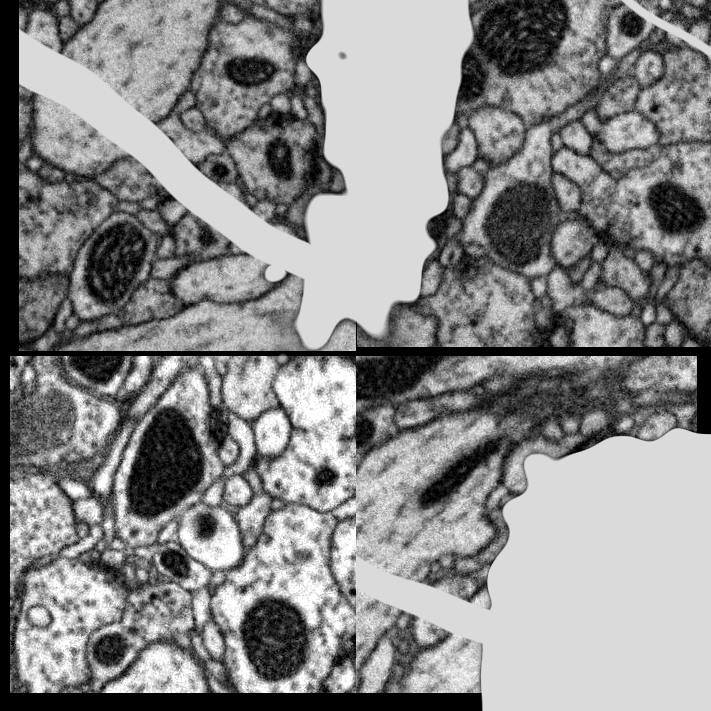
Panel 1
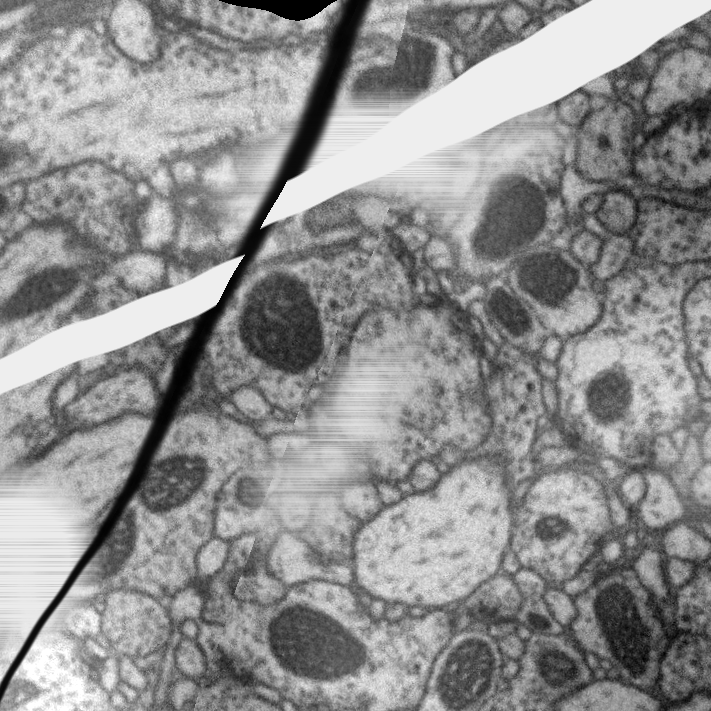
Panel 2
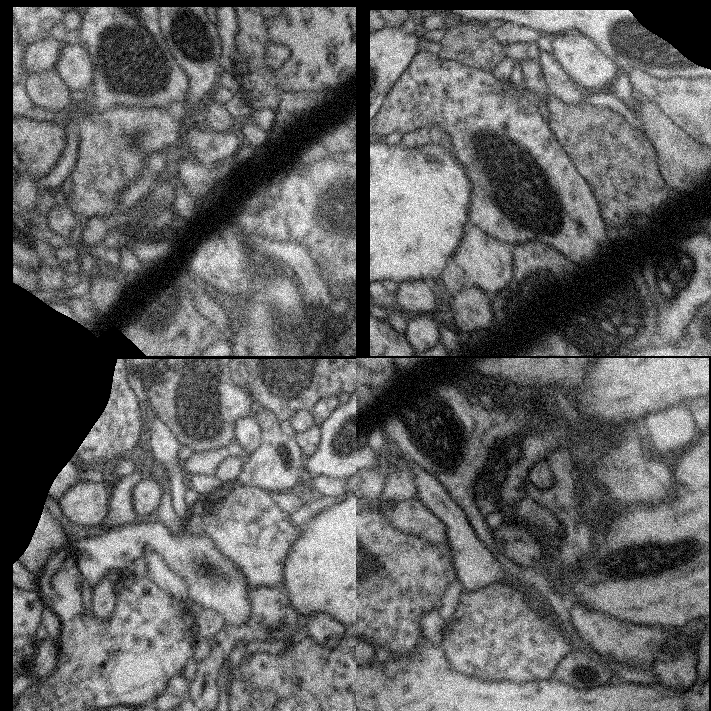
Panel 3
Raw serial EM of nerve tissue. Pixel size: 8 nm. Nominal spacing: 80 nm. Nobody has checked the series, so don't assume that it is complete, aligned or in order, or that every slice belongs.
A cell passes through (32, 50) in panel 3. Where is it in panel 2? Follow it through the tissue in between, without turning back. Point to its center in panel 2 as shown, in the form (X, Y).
(616, 250)

